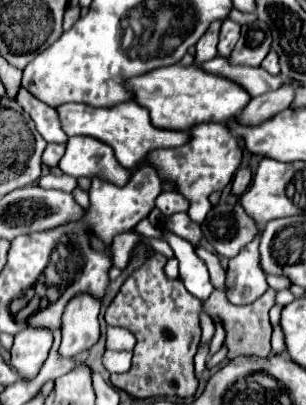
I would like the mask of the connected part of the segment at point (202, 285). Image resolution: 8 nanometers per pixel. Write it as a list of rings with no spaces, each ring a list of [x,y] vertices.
[[[142,220],[138,224],[136,232],[140,232],[146,238],[162,238],[162,240],[166,240],[170,244],[170,248],[174,250],[174,256],[180,262],[180,280],[184,282],[186,290],[190,294],[194,294],[198,300],[202,300],[202,302],[208,300],[208,296],[214,292],[214,286],[210,282],[206,264],[194,254],[194,246],[188,240],[184,240],[184,238],[164,230],[164,228],[154,228],[148,220]]]

